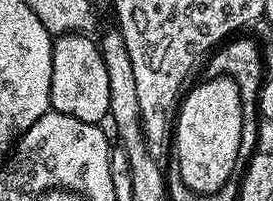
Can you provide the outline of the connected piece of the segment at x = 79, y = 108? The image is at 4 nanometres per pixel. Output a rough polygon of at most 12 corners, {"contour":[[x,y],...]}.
{"contour":[[87,33],[54,38],[51,109],[109,117],[109,71]]}

